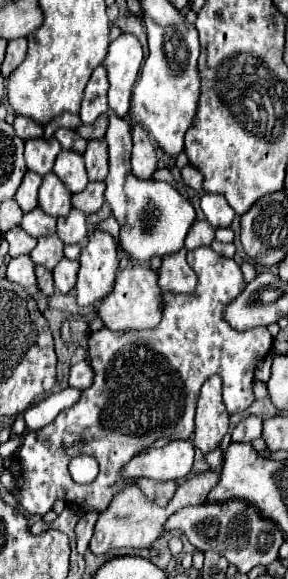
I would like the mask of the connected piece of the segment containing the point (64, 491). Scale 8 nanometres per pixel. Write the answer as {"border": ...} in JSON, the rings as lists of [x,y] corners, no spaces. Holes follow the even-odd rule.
{"border":[[[196,248],[188,254],[188,264],[198,276],[198,286],[192,294],[172,294],[164,292],[164,314],[162,322],[154,330],[142,330],[142,332],[112,332],[108,328],[102,328],[98,332],[92,332],[88,338],[88,356],[90,366],[94,370],[94,384],[82,392],[80,402],[76,402],[72,408],[62,410],[56,420],[46,426],[40,432],[24,434],[22,446],[18,450],[20,458],[20,476],[16,478],[16,500],[24,506],[24,510],[32,514],[46,514],[50,512],[56,498],[64,500],[66,504],[78,504],[82,510],[92,508],[104,512],[110,504],[110,500],[126,486],[134,484],[134,480],[118,482],[118,472],[122,466],[136,454],[142,452],[142,448],[150,446],[158,438],[166,440],[180,440],[190,438],[194,432],[194,414],[196,414],[196,400],[198,392],[210,376],[222,378],[222,396],[224,406],[228,414],[244,412],[252,402],[252,384],[254,384],[254,370],[258,362],[270,352],[272,348],[272,336],[266,326],[256,326],[244,332],[234,330],[226,318],[224,308],[238,298],[238,294],[246,288],[244,276],[240,266],[232,258],[220,258],[212,252],[212,248]],[[78,438],[86,438],[90,442],[86,444],[74,444]],[[66,444],[68,452],[62,454],[60,446]],[[74,456],[92,456],[96,458],[100,472],[92,484],[78,486],[72,482],[68,464]]]}

